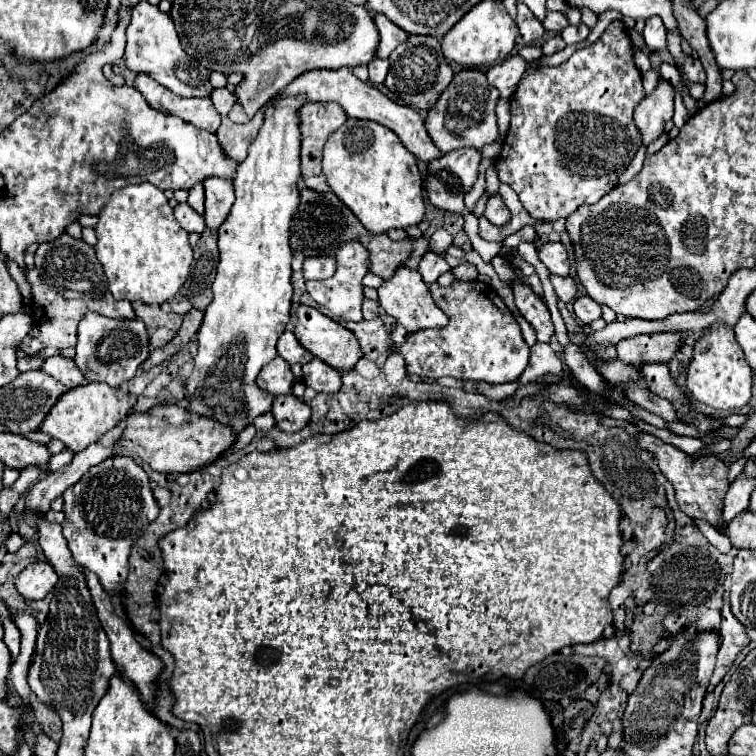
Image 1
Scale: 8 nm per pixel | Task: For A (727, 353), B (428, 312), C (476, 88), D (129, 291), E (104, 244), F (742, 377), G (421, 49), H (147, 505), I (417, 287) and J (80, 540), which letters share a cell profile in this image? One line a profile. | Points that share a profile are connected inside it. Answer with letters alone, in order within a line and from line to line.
A F
B I
C
D E
G
H J

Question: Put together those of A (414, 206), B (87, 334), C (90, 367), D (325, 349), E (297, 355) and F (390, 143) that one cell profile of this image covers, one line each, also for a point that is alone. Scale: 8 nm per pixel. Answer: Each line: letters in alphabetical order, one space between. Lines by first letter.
A F
B C
D
E

